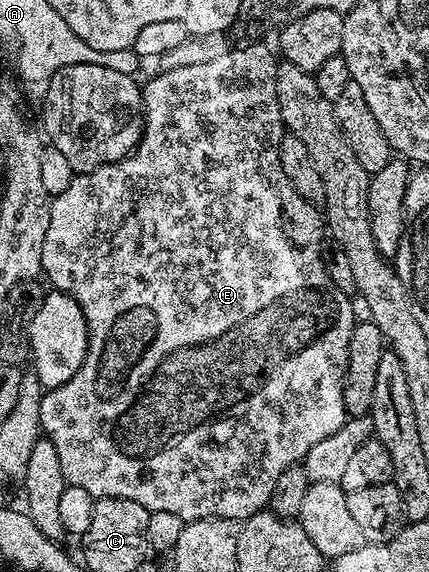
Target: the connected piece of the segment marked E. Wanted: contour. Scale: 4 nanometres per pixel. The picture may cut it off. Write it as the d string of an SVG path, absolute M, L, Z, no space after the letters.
M246 44L246 45L244 45L244 46L243 46L243 48L234 48L234 49L232 49L232 50L231 50L231 52L222 52L222 53L220 53L220 54L219 54L219 56L218 56L218 53L217 53L217 54L214 54L214 55L211 55L211 57L210 57L210 59L209 59L209 60L205 60L205 61L204 61L204 62L200 62L200 63L199 63L199 64L197 64L197 65L196 65L196 66L180 66L180 67L179 67L179 68L173 68L173 69L172 69L172 70L168 70L168 71L167 71L167 72L158 72L158 73L157 73L157 74L154 74L154 77L152 77L152 78L151 78L151 80L150 80L150 81L148 81L148 82L147 82L147 84L144 84L144 91L143 91L143 94L142 94L142 102L143 102L143 105L144 105L144 131L143 131L143 134L142 134L142 139L141 139L141 140L139 140L139 141L138 141L138 146L137 146L137 148L135 148L135 149L134 149L134 151L133 151L133 152L131 152L131 153L130 153L130 155L129 155L129 156L127 156L127 157L126 157L126 159L124 159L124 160L118 160L118 161L116 161L116 163L115 163L115 164L106 164L106 165L104 165L104 167L103 167L103 168L97 168L97 169L96 169L96 170L95 170L95 171L94 171L94 172L84 172L84 173L81 173L81 174L78 174L78 175L75 175L75 177L74 177L74 179L73 179L73 180L72 180L72 182L71 182L71 185L70 185L70 186L68 186L68 190L64 190L64 192L63 192L63 193L60 193L60 195L58 195L58 196L55 196L55 197L53 197L53 199L51 199L51 201L50 201L50 217L49 217L49 218L48 218L48 234L44 234L44 246L43 246L43 247L42 247L42 270L43 270L43 273L44 273L44 276L45 276L45 279L46 279L46 280L47 280L47 281L49 281L49 280L48 280L48 279L50 279L50 280L51 280L51 282L52 282L52 283L54 283L54 284L51 284L51 285L53 285L53 287L54 287L54 288L55 288L55 289L57 289L57 291L59 291L59 292L69 292L69 293L70 293L70 295L71 295L71 296L73 296L73 297L74 297L74 300L75 300L75 301L76 301L76 302L77 302L77 303L78 303L78 305L79 305L79 306L80 306L80 310L81 310L81 311L82 311L82 313L83 313L83 314L84 314L84 318L85 318L85 319L86 319L86 332L87 332L87 333L88 333L88 334L89 334L89 336L90 336L90 337L89 337L89 338L88 338L88 346L87 346L87 347L86 347L86 357L85 357L85 358L84 358L84 362L83 362L83 363L82 363L82 369L81 369L81 370L79 370L79 372L77 372L77 374L75 374L75 376L74 376L74 377L72 377L72 379L70 379L70 380L69 380L69 381L68 381L68 382L64 382L64 386L60 386L60 387L59 387L59 388L51 388L51 389L49 389L49 391L47 391L47 392L46 392L46 393L45 393L45 395L43 395L43 397L42 397L42 401L41 401L41 402L40 402L40 428L41 428L41 431L42 431L42 432L43 432L43 433L44 433L44 436L45 436L45 439L48 439L48 440L50 440L50 442L51 442L51 444L52 444L52 446L54 446L54 447L55 447L55 448L56 448L56 454L58 454L58 455L59 455L59 456L60 456L60 470L64 470L64 478L65 478L65 479L66 479L66 483L67 483L67 484L71 484L71 485L72 485L72 486L84 486L84 490L88 490L88 494L92 494L92 495L93 495L93 496L94 496L94 497L96 497L96 498L97 498L97 497L100 497L100 496L107 496L107 497L108 497L108 498L124 498L124 499L125 499L125 500L131 500L131 501L132 501L132 502L140 502L140 506L144 506L144 507L145 507L145 508L147 508L147 510L148 510L148 511L150 511L150 512L167 512L167 513L168 513L168 514L176 514L176 515L177 515L177 516L178 516L178 517L179 517L179 518L180 518L180 519L182 519L182 520L184 520L184 521L187 521L187 522L189 522L189 521L191 521L191 520L212 520L212 519L216 519L216 520L236 520L236 521L239 521L239 522L245 522L245 521L246 521L246 520L247 520L247 518L249 518L249 517L250 517L250 516L254 516L254 515L256 515L256 514L257 514L257 512L261 512L261 511L263 511L263 509L265 509L265 508L266 508L266 507L267 507L267 505L269 505L269 502L270 502L270 499L271 499L271 498L272 498L272 486L273 486L273 485L274 485L274 483L275 483L275 482L276 482L276 478L280 478L280 474L284 474L284 470L288 470L288 469L289 469L289 468L292 468L292 467L295 467L295 465L297 465L297 464L298 464L298 463L299 463L299 462L301 462L301 460L303 460L303 458L305 458L305 457L306 457L306 455L307 455L307 454L308 454L308 450L312 450L312 446L316 446L316 442L324 442L324 438L328 438L328 437L329 437L329 436L331 436L331 435L332 435L332 434L336 434L336 430L340 430L340 426L341 426L341 425L342 425L342 424L343 424L343 422L345 422L345 420L346 420L346 419L347 419L347 418L348 418L348 417L347 417L347 415L346 415L346 407L345 407L345 406L344 406L344 394L343 394L343 393L342 393L342 384L343 384L343 382L345 382L345 380L346 380L346 367L347 367L347 366L348 366L348 342L349 342L349 341L350 341L350 339L351 339L351 338L352 338L352 330L353 330L353 329L354 329L354 326L355 326L355 323L356 323L356 321L355 321L355 318L354 318L354 315L353 315L353 314L352 314L352 306L351 306L351 305L350 305L350 301L351 301L351 297L349 297L349 296L346 296L346 295L345 295L345 294L344 294L344 293L342 293L342 292L341 292L341 290L340 290L340 289L338 289L338 287L337 287L337 286L336 286L336 285L335 285L335 284L334 284L334 283L333 283L333 282L332 282L332 278L331 278L331 277L330 277L330 273L329 273L329 271L328 271L328 264L327 264L327 261L326 261L326 260L325 260L325 259L324 259L324 252L323 252L323 256L322 256L322 252L321 252L321 248L322 248L322 232L323 232L323 236L324 236L324 216L323 216L323 213L322 213L322 212L321 212L321 211L319 211L319 209L318 209L318 212L317 212L317 210L316 210L316 209L314 209L314 208L317 208L317 207L315 207L315 205L314 205L314 204L313 204L313 203L311 203L311 201L309 201L309 200L307 200L307 199L306 199L306 197L305 197L305 195L303 195L303 193L300 193L300 192L297 192L297 191L296 191L296 190L295 190L295 189L294 189L294 187L293 187L293 186L292 186L292 182L288 182L288 174L284 174L284 166L280 166L280 158L279 158L279 157L278 157L278 145L277 145L277 143L276 143L276 138L278 138L278 137L281 137L281 136L282 136L282 135L283 135L283 132L284 132L284 125L283 125L283 123L282 123L282 119L281 119L281 118L280 118L280 106L279 106L279 105L278 105L278 99L277 99L277 98L276 98L276 80L275 80L275 78L274 78L274 69L275 69L275 67L276 67L276 59L275 59L275 60L274 60L274 56L275 56L275 53L274 53L274 52L273 52L273 51L272 51L272 48L271 48L271 52L272 52L272 53L270 53L270 48L269 48L269 46L268 46L268 45L266 45L266 44Z

